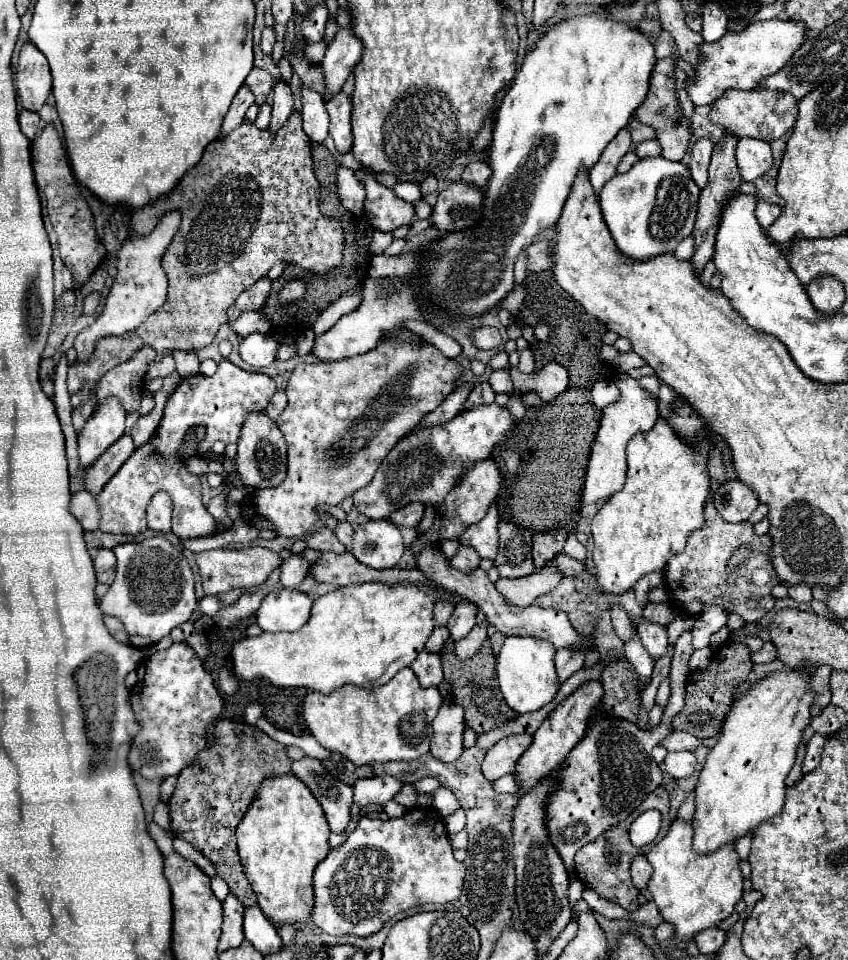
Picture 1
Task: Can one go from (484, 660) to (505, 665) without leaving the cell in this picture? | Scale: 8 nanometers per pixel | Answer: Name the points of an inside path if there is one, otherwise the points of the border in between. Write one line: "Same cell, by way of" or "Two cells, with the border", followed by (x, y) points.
Two cells, with the border (495, 656), (495, 675), (499, 691), (502, 693), (506, 704), (519, 715)

